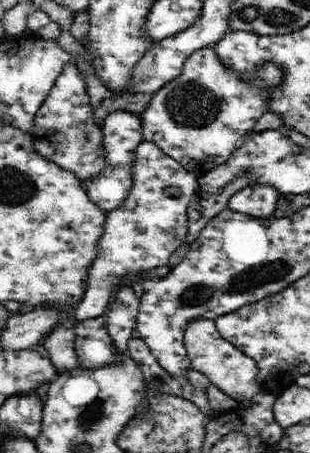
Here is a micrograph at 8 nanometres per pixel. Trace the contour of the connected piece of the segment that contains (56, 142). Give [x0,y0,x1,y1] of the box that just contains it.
[31,63,105,181]

